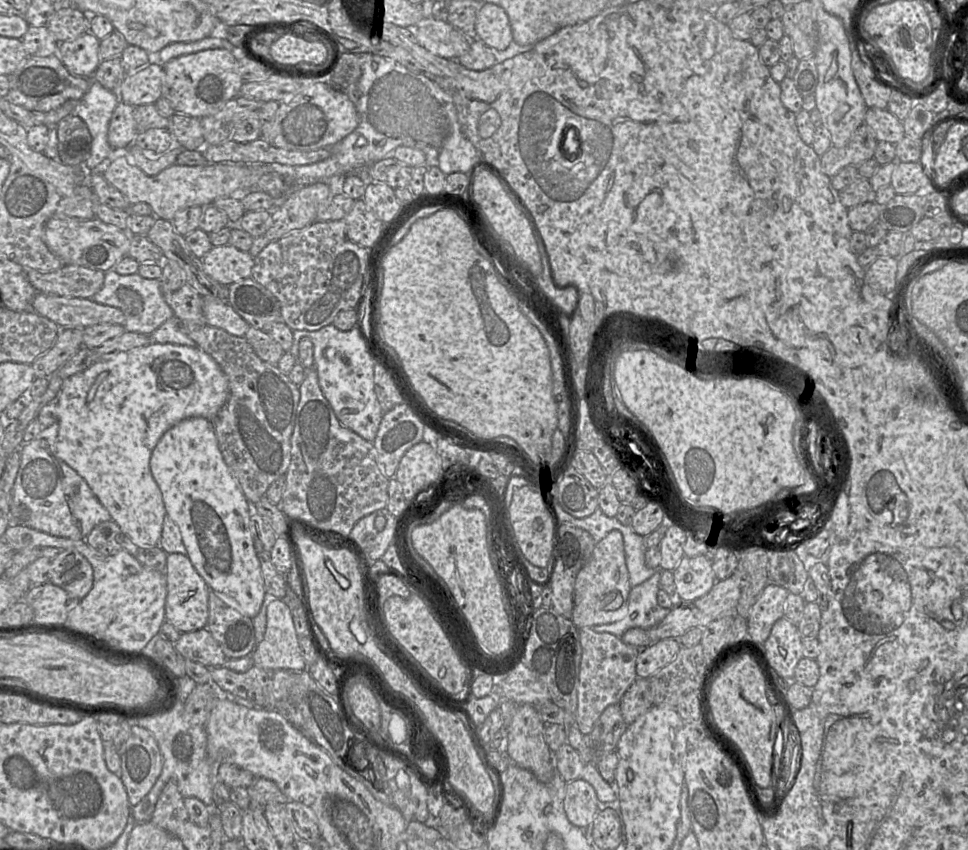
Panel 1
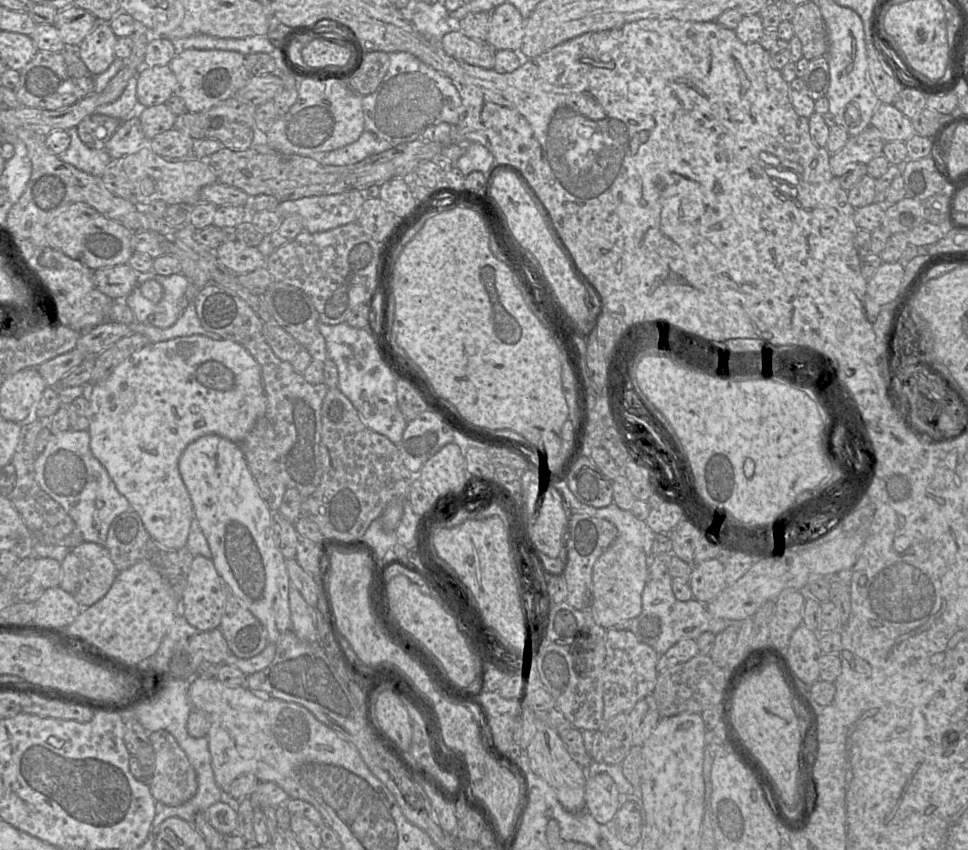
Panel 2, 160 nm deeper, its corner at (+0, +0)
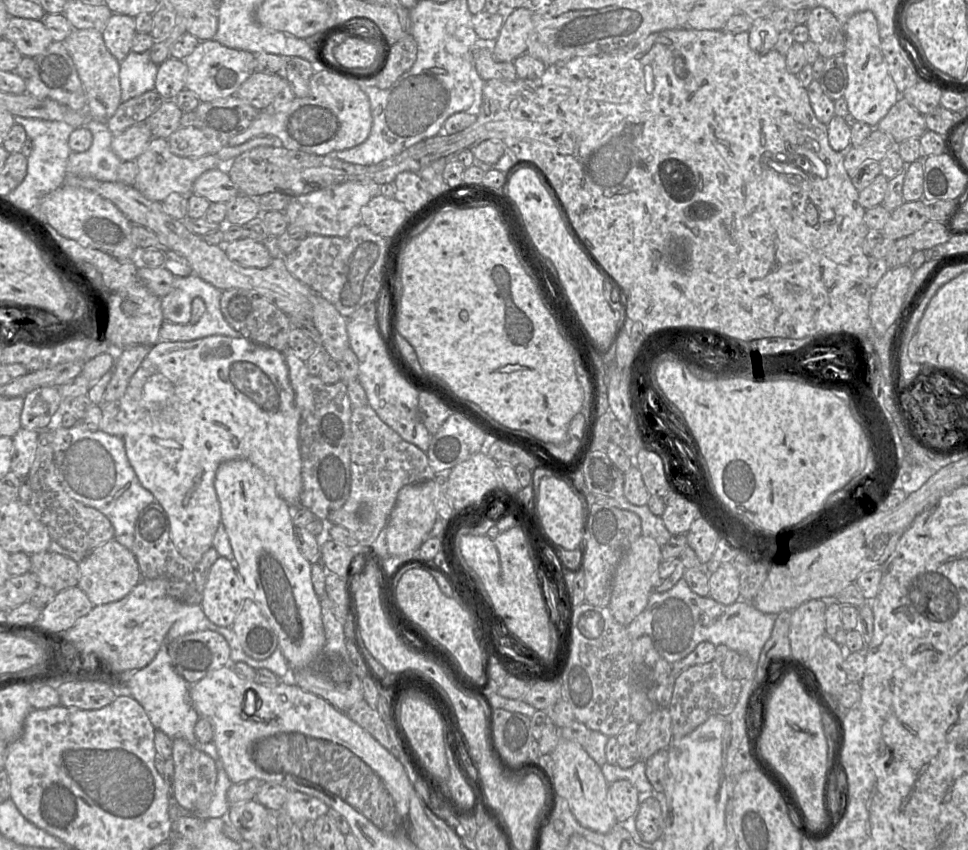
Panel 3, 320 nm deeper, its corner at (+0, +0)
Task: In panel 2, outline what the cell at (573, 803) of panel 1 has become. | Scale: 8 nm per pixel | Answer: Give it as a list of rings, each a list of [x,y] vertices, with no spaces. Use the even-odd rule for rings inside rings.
[[[606,773],[587,776],[585,784],[585,808],[599,823],[606,824],[616,813],[619,792],[613,779]]]

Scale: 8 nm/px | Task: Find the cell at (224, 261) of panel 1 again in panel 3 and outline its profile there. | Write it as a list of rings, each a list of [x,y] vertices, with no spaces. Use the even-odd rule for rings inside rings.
[[[242,238],[223,245],[230,260],[248,268],[266,268],[273,257],[263,242]]]

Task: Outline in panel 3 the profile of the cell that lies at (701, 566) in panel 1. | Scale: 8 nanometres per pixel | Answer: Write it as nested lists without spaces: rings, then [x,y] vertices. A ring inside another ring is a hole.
[[[731,562],[721,566],[709,578],[709,596],[718,603],[730,605],[740,599],[739,573]]]

